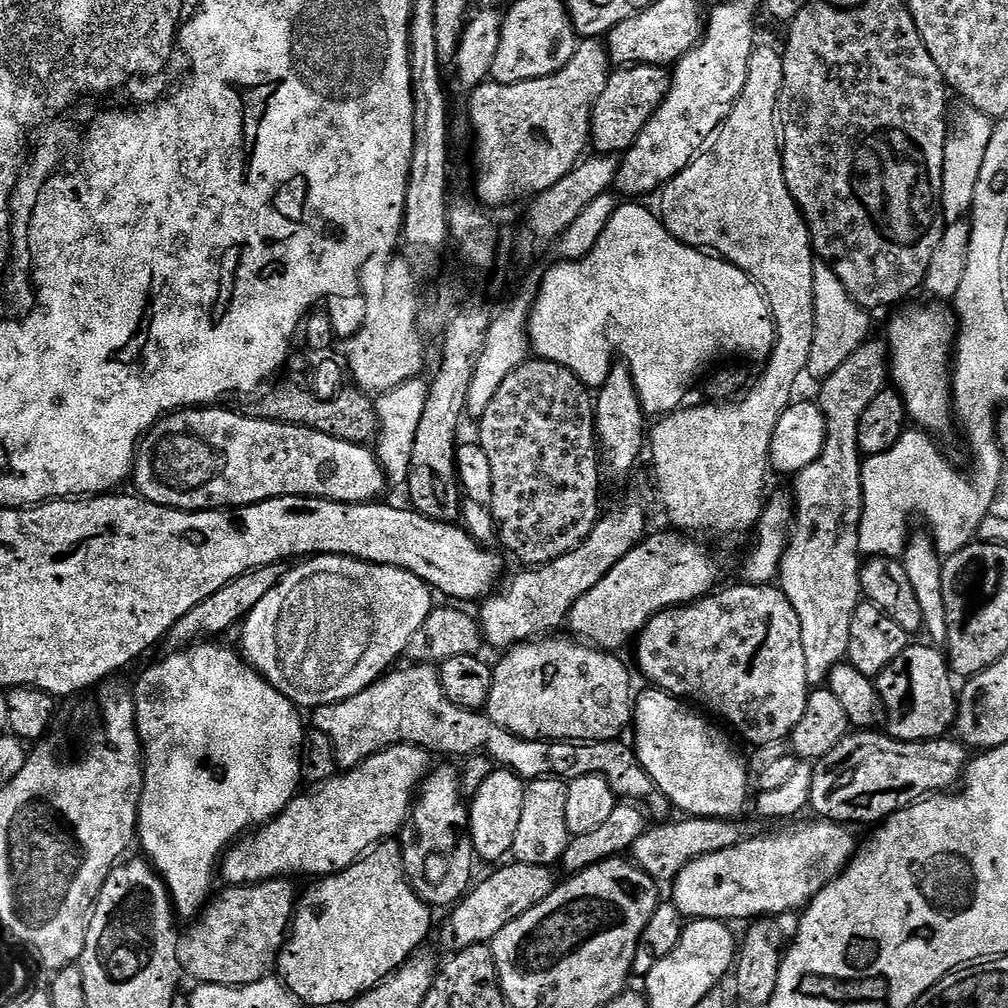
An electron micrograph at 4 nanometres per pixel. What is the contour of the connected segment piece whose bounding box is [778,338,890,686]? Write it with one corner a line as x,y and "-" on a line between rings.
872,338
861,344
858,350
854,350
854,354
846,358
846,362
842,362
822,381
819,385
818,407
824,415
824,445
819,458
810,462
810,466
806,466
801,472
795,473
793,479
796,481
792,484
790,496
794,501
794,515
790,520
784,553
780,558
778,587
786,594
790,606
794,606
794,614
798,614
798,622
802,626
802,646
806,654
806,678
812,686
823,685
833,666
847,657
848,621
852,619
852,612
862,603
860,591
862,560
858,553
860,552
860,519
866,510
866,505
860,477
862,453
856,445
857,423
866,406
874,398
878,398
880,392
885,391
889,380
890,368
886,363
881,341
879,344
875,338

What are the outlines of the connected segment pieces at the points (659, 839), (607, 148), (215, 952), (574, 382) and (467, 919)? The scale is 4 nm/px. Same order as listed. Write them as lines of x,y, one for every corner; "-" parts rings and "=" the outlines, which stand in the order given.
693,816
680,818
673,824
660,822
657,828
649,827
632,843
630,859
636,867
641,868
648,876
657,882
671,881
694,858
712,854
718,850
726,850
730,846
745,839
744,828
735,819
715,820
709,816
=
655,64
620,66
609,75
604,89
592,103
590,144
600,154
623,154
644,128
666,91
666,72
=
273,878
262,884
228,886
221,896
213,895
189,923
193,924
189,926
188,933
185,936
183,933
176,941
176,953
183,975
193,976
197,985
217,984
231,988
253,984
269,975
271,968
268,967
277,963
296,910
298,892
292,889
292,883
288,878
=
528,358
505,377
486,410
479,413
478,442
486,450
486,458
490,458
493,475
492,519
496,521
499,543
504,543
521,560
521,565
550,563
574,550
602,516
597,438
592,434
584,436
584,424
580,421
580,399
584,395
580,379
570,370
553,360
=
505,863
500,866
505,868
490,873
480,885
477,883
447,913
448,921
440,928
440,940
449,948
449,953
455,954
461,948
469,948
471,944
488,944
496,937
498,930
502,930
502,926
526,914
526,910
542,902
542,898
546,898
556,889
558,877
552,873
553,869
549,865
511,863

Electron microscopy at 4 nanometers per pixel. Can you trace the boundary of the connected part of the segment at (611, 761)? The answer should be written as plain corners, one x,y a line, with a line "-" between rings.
408,662
405,663
405,668
400,668
401,666
393,667
391,670
385,672
375,683
369,685
368,688
362,689
358,694
354,694
350,698
346,698
341,704
327,704
321,708
315,709
311,713
312,720
314,723
315,731
326,734
326,738
330,738
330,742
334,746
334,754
336,755
336,763
341,769
347,770
349,768
356,767
361,761
365,760
366,757
370,757
375,752
382,751
383,748
388,748
391,744
415,744
418,748
423,748
429,753
435,754
435,752
445,752
448,756
460,756
459,758
467,758
480,753
487,756
489,760
492,761
493,765
499,766
504,770
511,770
512,773
521,780
525,782
531,782
533,780
543,780
545,778
575,778
578,776
603,776
605,780
608,781
610,790
618,798
623,798
628,802
641,802
640,800
645,800
648,803
647,811
654,815
660,816
656,818
664,818
667,812
670,812
670,805
668,799
660,793
656,788
656,784
650,778
650,774
646,774
646,770
638,762
635,751
631,747
628,748
624,744
620,744
619,739
615,740
589,740
587,742
581,742
578,740
523,740
521,736
516,736
512,732
508,732
502,726
498,726
490,717
488,717
483,711
473,710
471,708
460,708
454,702
450,702
450,698
446,698
446,694
442,690
442,682
440,681
440,673
431,663
428,662

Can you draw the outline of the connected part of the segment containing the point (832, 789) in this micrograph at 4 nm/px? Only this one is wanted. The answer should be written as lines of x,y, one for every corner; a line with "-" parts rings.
852,730
819,761
810,808
833,822
883,822
917,800
951,789
951,784
963,777
969,760
969,749
955,738
906,742
880,730

